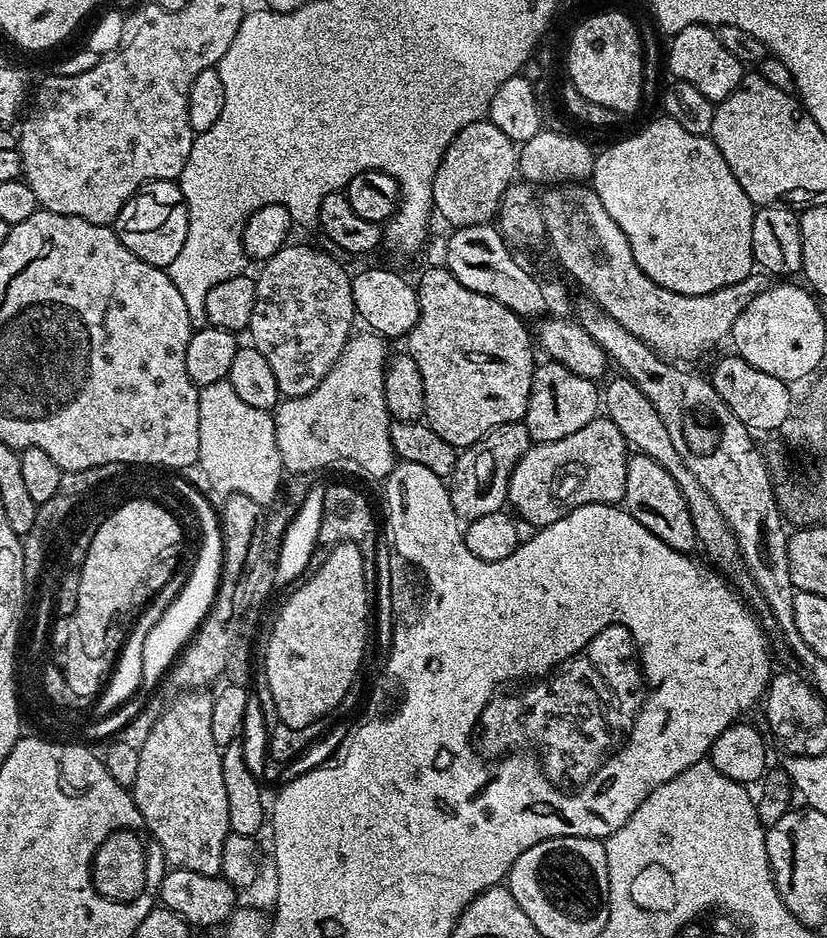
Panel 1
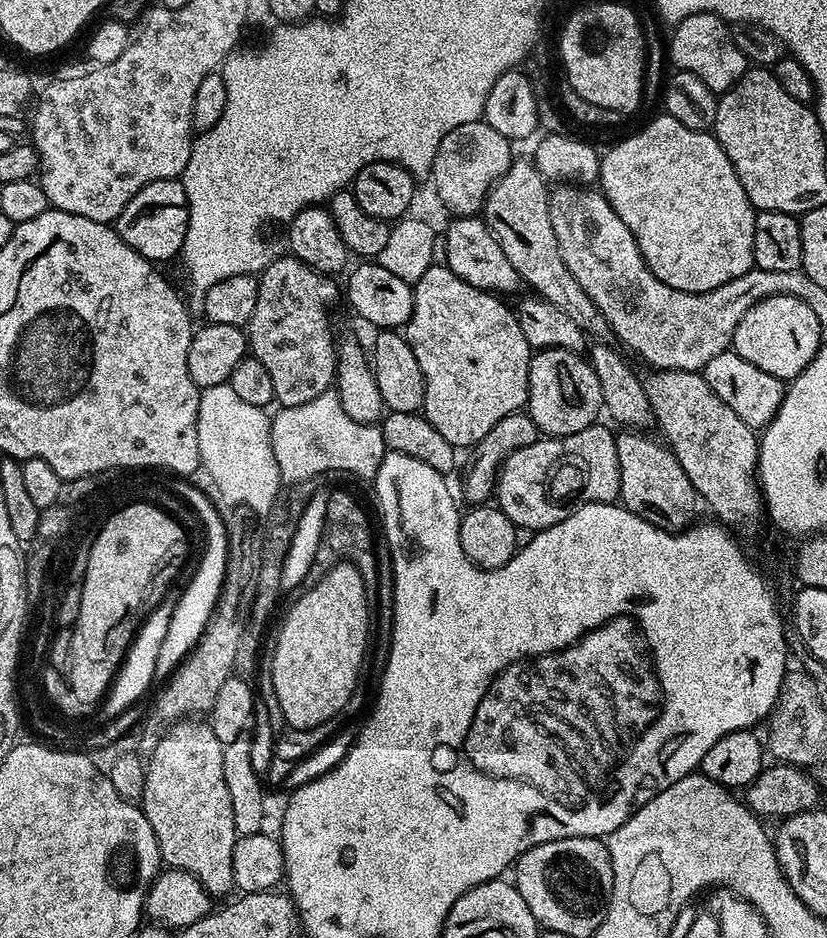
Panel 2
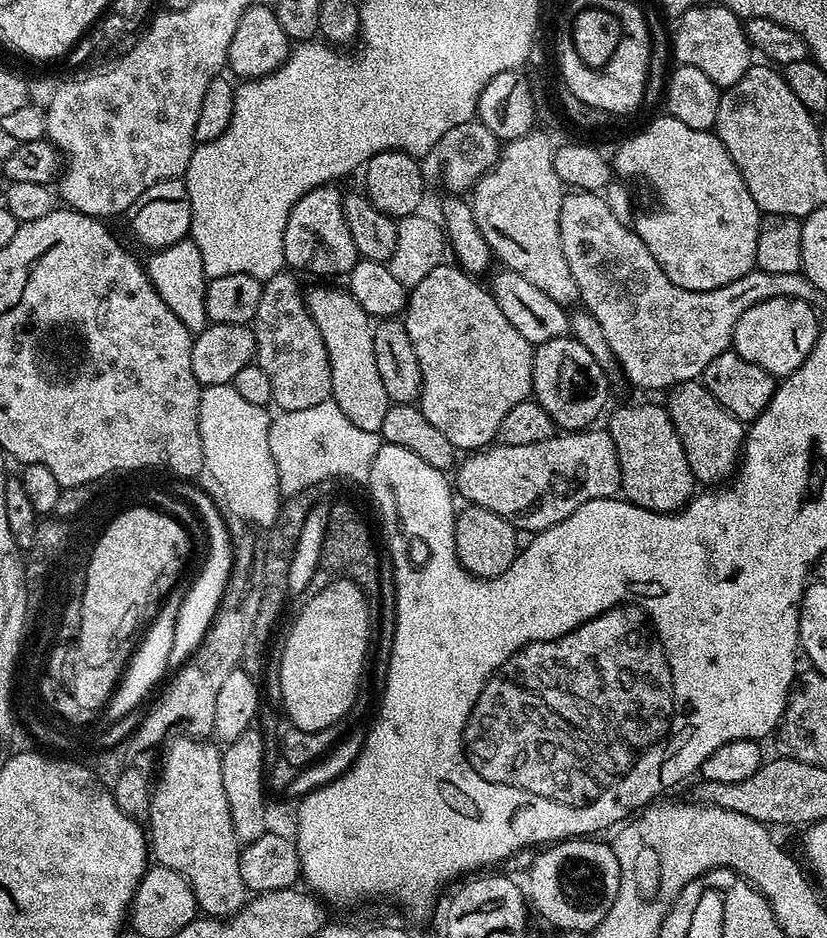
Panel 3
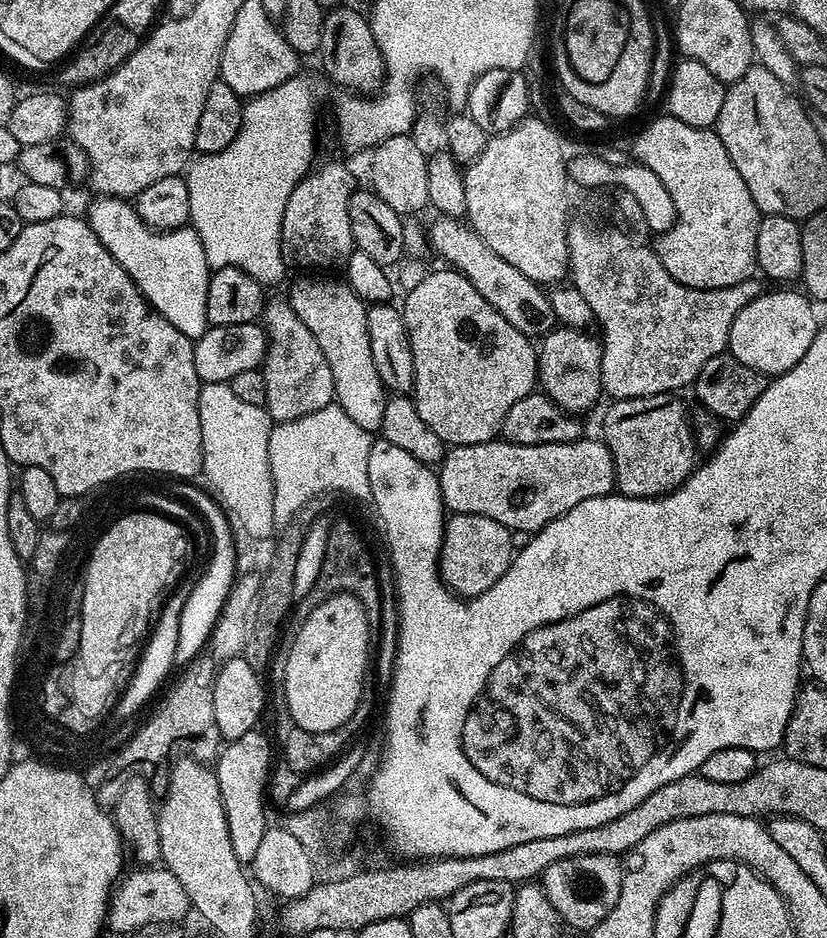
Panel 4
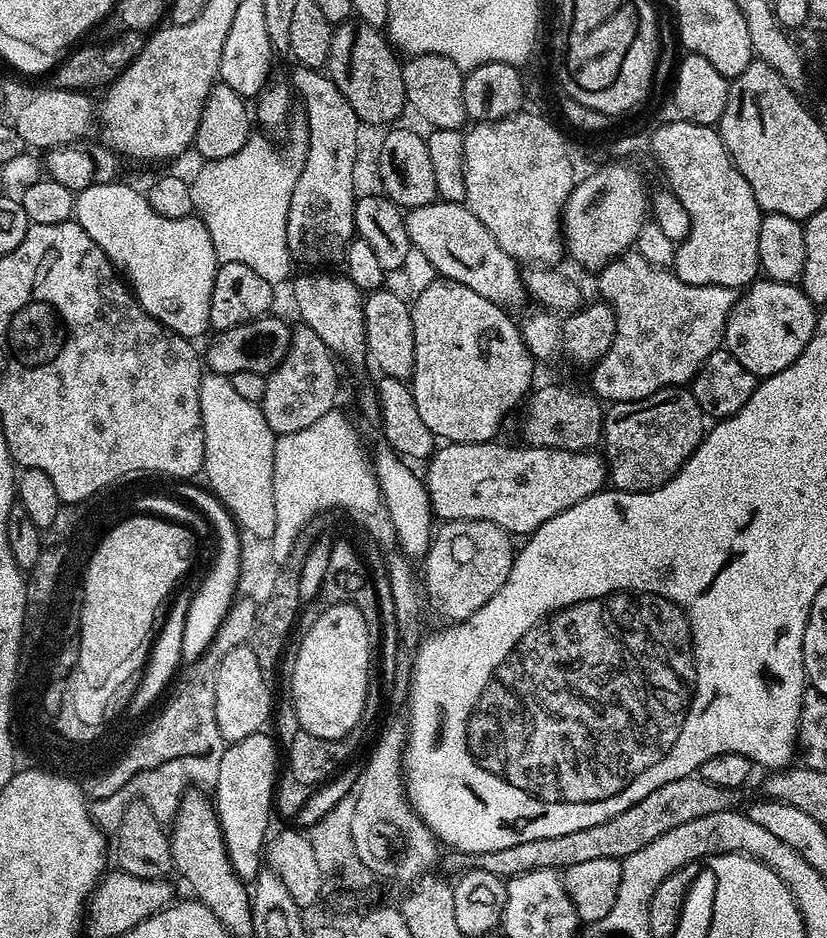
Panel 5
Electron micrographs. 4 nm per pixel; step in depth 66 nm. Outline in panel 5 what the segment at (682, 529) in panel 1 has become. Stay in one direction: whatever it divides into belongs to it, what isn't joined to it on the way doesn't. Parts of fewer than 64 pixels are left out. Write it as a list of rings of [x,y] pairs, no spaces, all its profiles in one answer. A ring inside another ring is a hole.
[[[684,386],[660,389],[637,400],[609,403],[604,413],[602,456],[606,461],[606,472],[610,477],[611,487],[618,492],[649,492],[660,488],[676,477],[692,451],[700,445],[705,431],[704,411],[698,406],[692,391]]]

